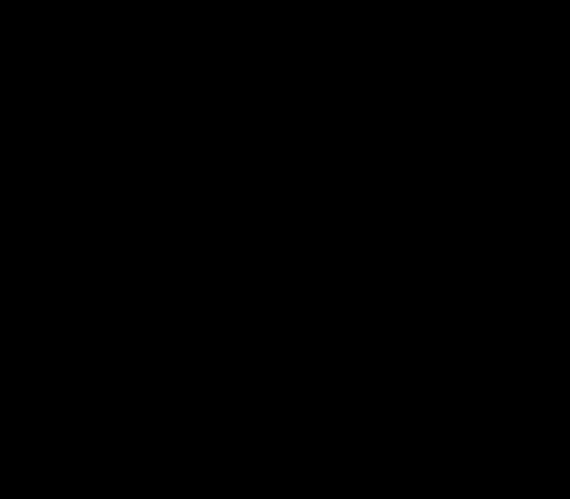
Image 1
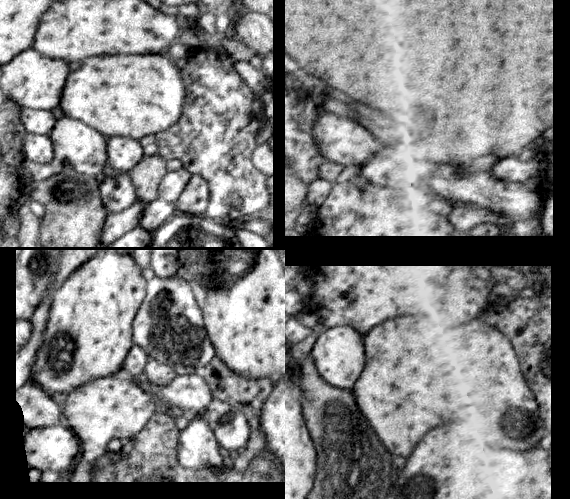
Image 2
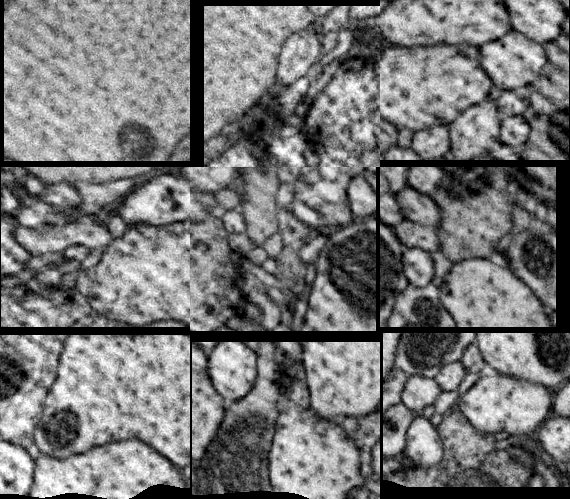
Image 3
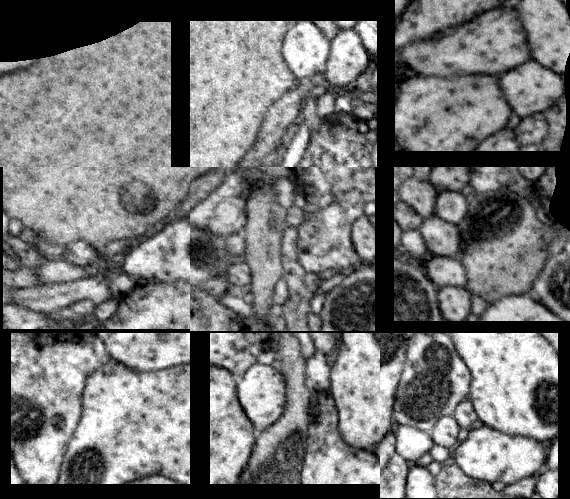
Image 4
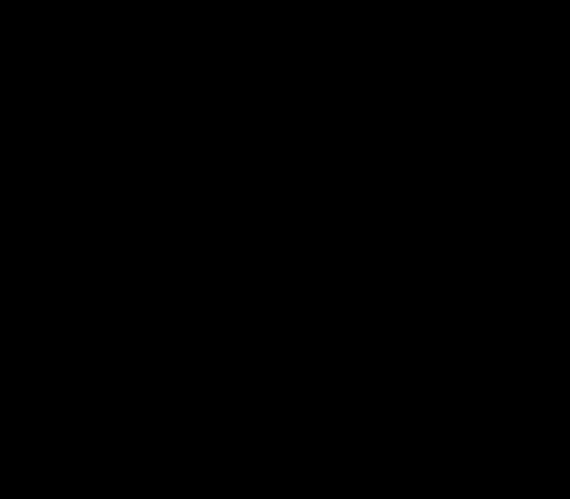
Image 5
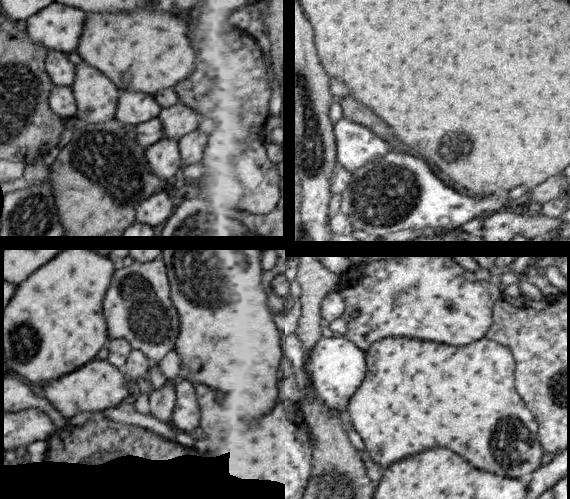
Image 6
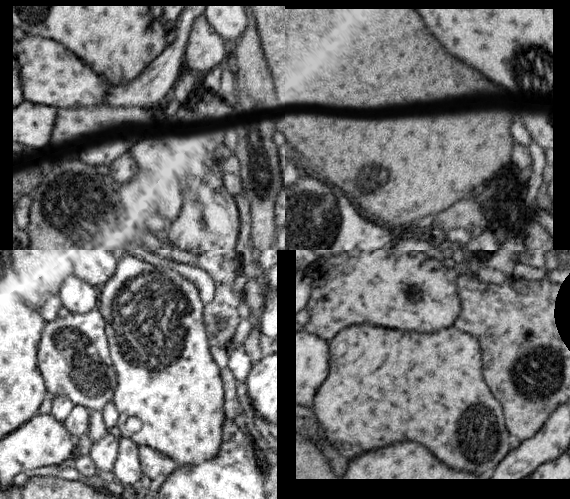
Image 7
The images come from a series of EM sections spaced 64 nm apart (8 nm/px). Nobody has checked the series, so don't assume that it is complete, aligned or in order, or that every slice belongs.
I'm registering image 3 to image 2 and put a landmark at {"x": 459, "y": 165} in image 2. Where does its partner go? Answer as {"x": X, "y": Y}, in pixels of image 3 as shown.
{"x": 97, "y": 184}

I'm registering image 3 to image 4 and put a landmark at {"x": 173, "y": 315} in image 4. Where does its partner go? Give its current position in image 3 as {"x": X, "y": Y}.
{"x": 165, "y": 261}

